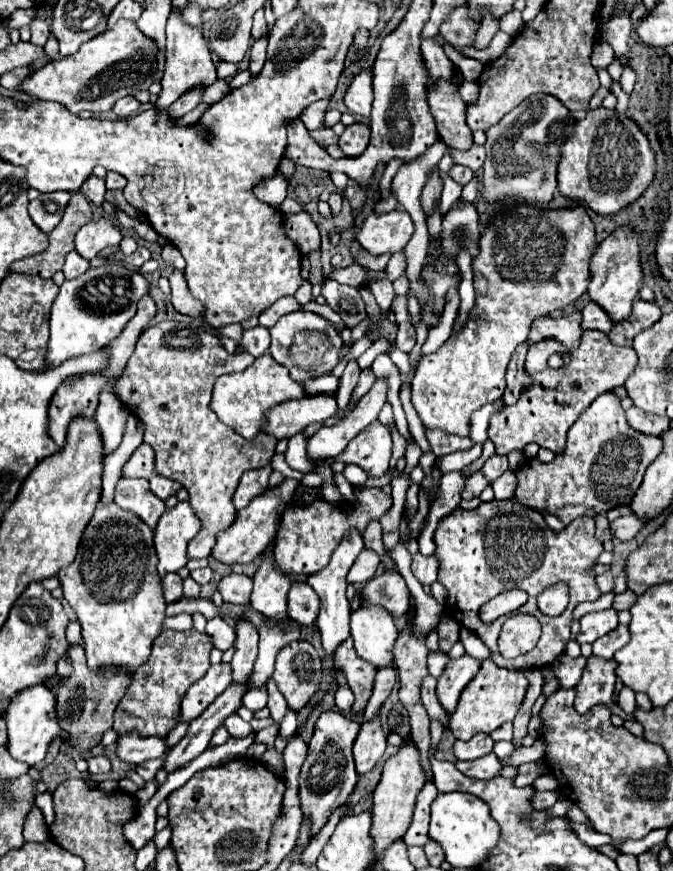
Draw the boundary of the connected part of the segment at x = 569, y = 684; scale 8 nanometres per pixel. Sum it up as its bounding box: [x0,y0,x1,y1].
[553,654,587,688]

